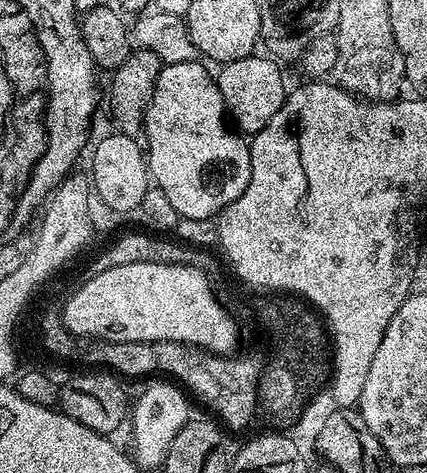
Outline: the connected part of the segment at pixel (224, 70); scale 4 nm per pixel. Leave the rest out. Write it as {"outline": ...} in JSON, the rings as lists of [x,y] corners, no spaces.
{"outline":[[[249,54],[237,60],[221,63],[219,65],[220,73],[217,71],[214,76],[231,123],[241,133],[248,132],[247,134],[255,134],[264,129],[270,122],[270,118],[274,118],[274,114],[278,114],[286,95],[284,76],[280,73],[279,68],[281,65],[267,55],[264,55],[265,57],[256,55]]]}

